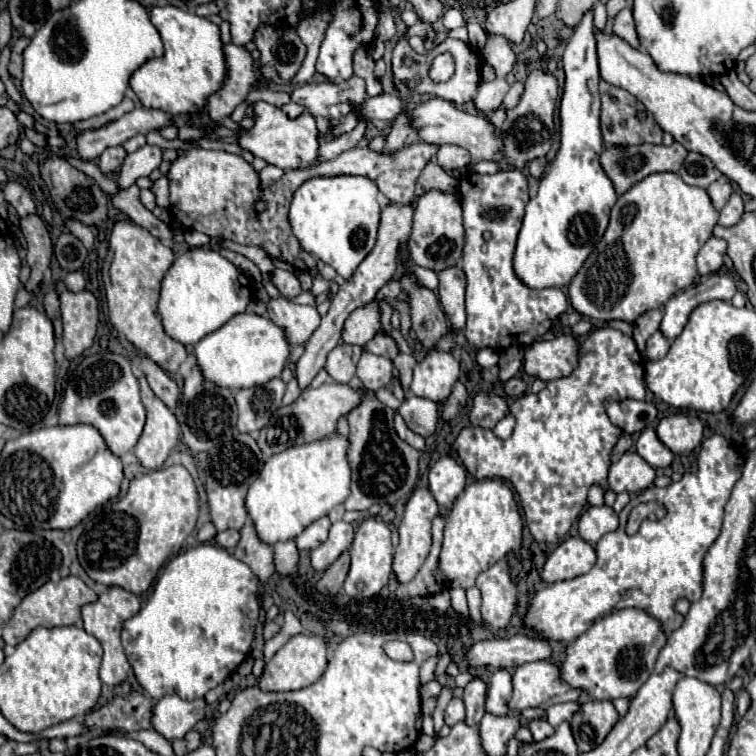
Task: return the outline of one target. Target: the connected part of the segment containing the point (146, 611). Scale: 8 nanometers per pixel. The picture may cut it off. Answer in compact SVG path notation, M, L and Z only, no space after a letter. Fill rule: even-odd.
M207 542L187 548L167 562L153 586L147 604L133 618L123 622L121 642L137 682L153 700L159 700L167 694L177 694L183 700L195 700L203 698L209 690L219 686L245 660L253 642L257 620L257 576L245 562L233 558L225 548Z

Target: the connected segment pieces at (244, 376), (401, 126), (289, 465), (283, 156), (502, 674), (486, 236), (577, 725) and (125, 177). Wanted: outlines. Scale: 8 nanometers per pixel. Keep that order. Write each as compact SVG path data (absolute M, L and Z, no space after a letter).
M241 312L193 346L203 376L225 388L253 388L279 376L289 360L285 330L265 316Z
M403 114L401 118L395 120L395 124L393 124L391 130L389 130L389 134L385 136L385 146L383 146L381 152L383 152L383 154L397 152L397 150L401 150L403 146L409 146L409 144L413 144L413 142L417 142L417 132L415 132L415 128L411 126L409 118Z
M339 432L317 442L291 446L271 456L259 478L249 486L247 512L255 522L259 538L267 544L293 540L317 518L327 516L349 496L351 466L347 462L349 440Z
M255 102L253 104L253 126L251 128L239 128L237 144L251 152L257 158L263 158L267 164L279 166L283 170L293 168L309 168L315 164L319 142L317 142L317 126L315 118L307 112L303 112L297 118L289 118L281 108L267 104L267 102Z
M495 670L493 676L491 676L491 682L489 682L489 690L487 690L485 710L495 714L495 716L509 714L507 700L509 700L511 692L513 692L511 674L507 670Z
M519 170L497 174L467 174L459 182L459 198L463 206L465 248L463 272L467 276L465 338L473 350L509 346L531 346L541 340L555 320L567 310L567 296L561 288L535 290L525 286L513 270L513 252L521 228L525 204L529 202L527 178Z
M595 700L595 702L585 702L579 712L573 714L571 718L571 728L575 742L579 746L579 752L589 752L597 748L611 728L617 724L619 714L609 700Z
M145 144L139 150L125 156L117 182L121 188L129 188L131 184L135 184L139 176L149 176L151 170L159 168L159 164L161 164L161 148Z

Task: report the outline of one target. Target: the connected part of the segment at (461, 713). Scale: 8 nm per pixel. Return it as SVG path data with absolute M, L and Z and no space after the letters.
M453 698L445 708L445 724L455 726L465 718L465 704L461 698Z

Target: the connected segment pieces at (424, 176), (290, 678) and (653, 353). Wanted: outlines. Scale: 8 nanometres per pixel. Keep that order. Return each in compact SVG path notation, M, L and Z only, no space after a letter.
M429 162L417 178L415 194L421 196L429 190L441 190L447 194L455 194L457 192L457 180L451 178L437 162Z
M297 634L287 640L287 644L267 662L263 676L259 678L259 688L267 692L285 692L305 688L325 672L327 668L327 640L315 634Z
M655 332L649 340L647 340L647 346L645 346L645 362L655 362L655 360L661 360L669 350L669 342L667 338L661 334L661 332Z

